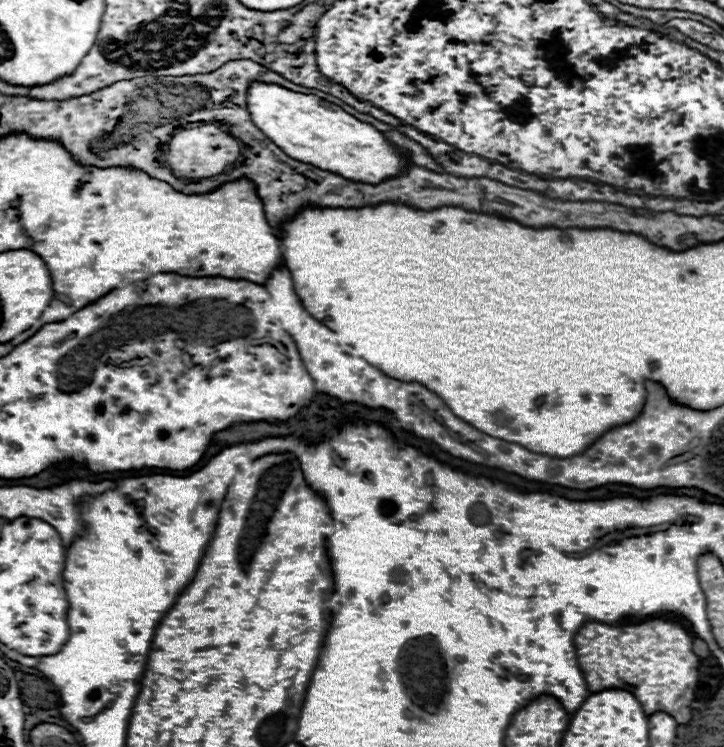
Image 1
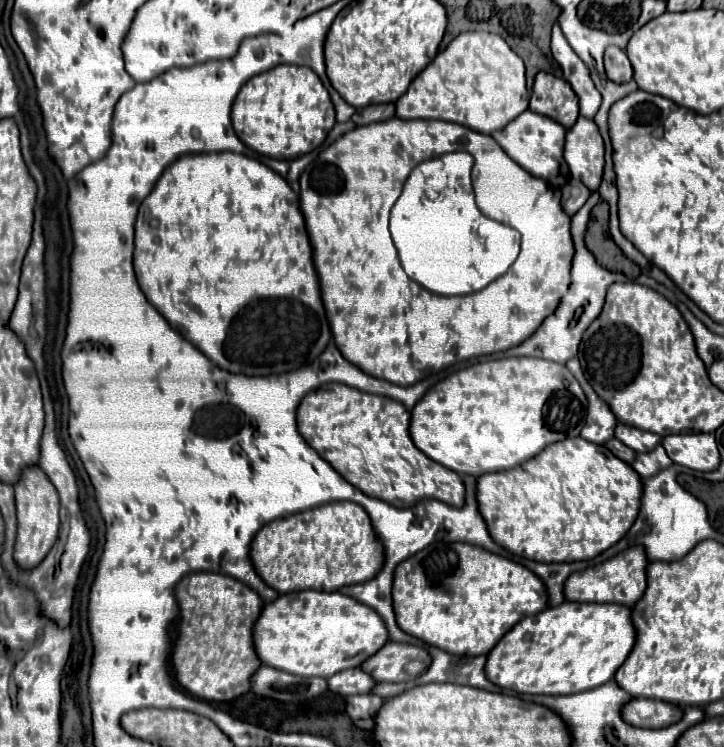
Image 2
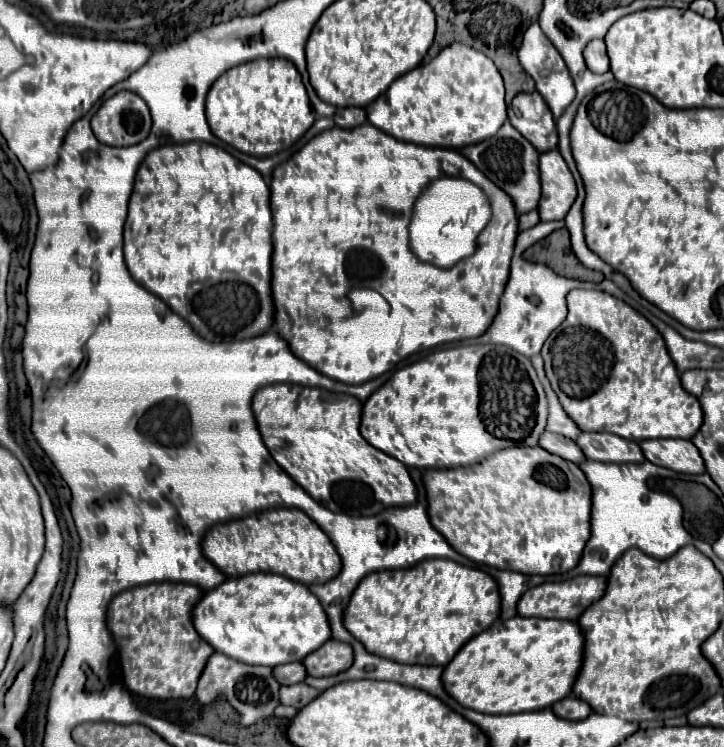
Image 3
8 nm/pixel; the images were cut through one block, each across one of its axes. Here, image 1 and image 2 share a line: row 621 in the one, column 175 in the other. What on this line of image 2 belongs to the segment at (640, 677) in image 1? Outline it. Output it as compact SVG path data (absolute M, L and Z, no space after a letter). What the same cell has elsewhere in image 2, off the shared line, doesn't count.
M194 572L180 580L176 586L176 600L180 604L180 636L172 650L172 662L178 682L196 698L208 702L230 702L246 694L252 686L252 676L260 668L260 658L252 648L252 624L264 608L264 600L250 586L236 578L216 572Z

